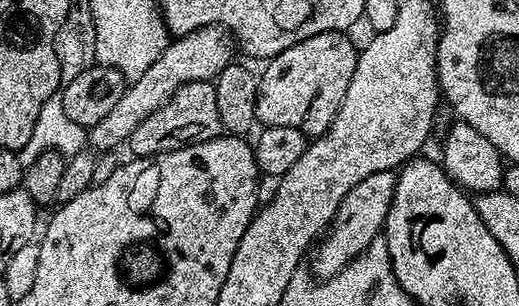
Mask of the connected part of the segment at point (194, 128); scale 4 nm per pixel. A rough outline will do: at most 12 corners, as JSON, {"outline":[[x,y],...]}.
{"outline":[[213,81],[186,82],[126,141],[157,156],[224,132]]}

